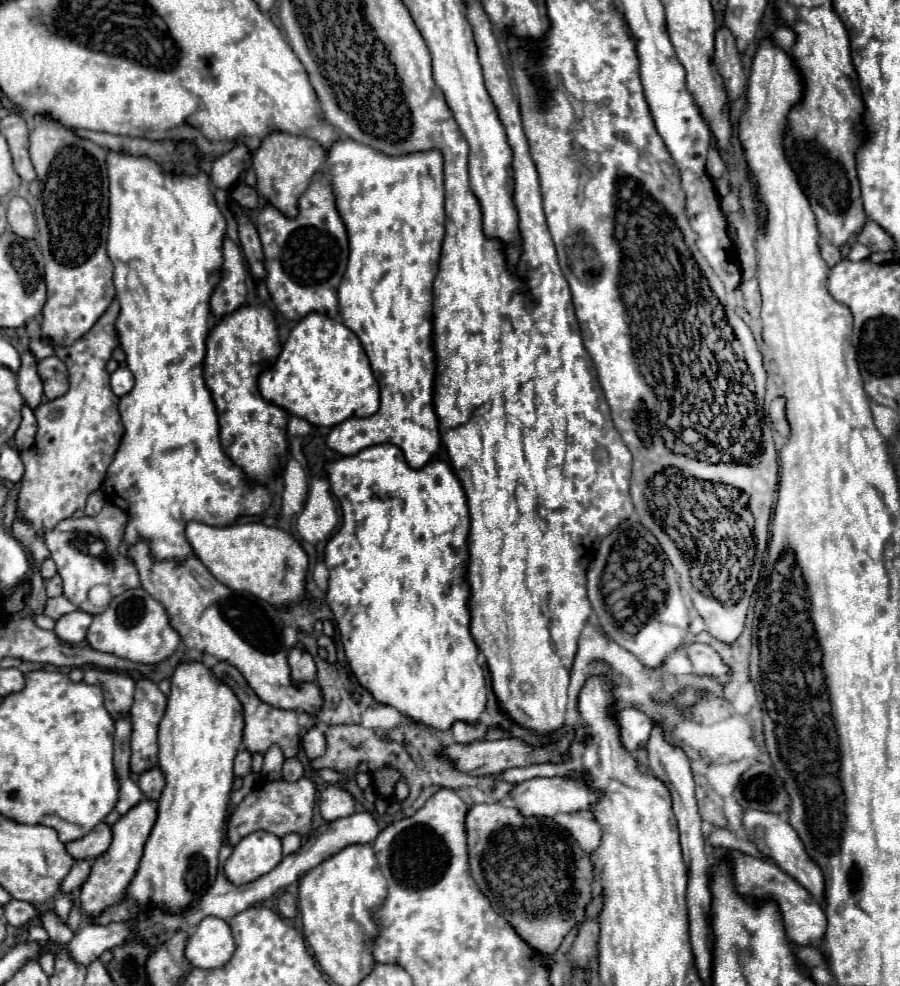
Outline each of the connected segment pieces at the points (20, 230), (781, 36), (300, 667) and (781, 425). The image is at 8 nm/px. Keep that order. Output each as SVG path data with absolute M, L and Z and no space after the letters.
M14 195L8 201L8 225L10 225L12 233L16 233L18 237L24 237L24 239L32 239L36 233L32 207L20 195Z
M780 27L780 29L776 29L772 37L774 37L776 45L780 45L780 47L786 49L786 51L796 43L796 33L794 33L794 29L790 29L790 27Z
M302 647L290 649L288 665L290 665L290 677L294 685L302 685L304 681L316 681L316 665L306 649Z
M778 397L770 403L768 407L768 419L772 423L772 427L782 435L782 437L788 437L790 431L788 431L788 421L786 421L786 413L784 413L784 399Z

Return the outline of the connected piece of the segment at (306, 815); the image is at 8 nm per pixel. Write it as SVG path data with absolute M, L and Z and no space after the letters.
M306 777L298 779L296 783L286 783L286 781L262 783L260 787L250 791L244 797L244 801L238 805L238 809L232 813L232 817L226 825L228 839L232 845L236 845L242 837L246 837L248 833L254 833L258 829L270 831L276 837L284 837L286 833L306 835L310 831L310 823L312 823L314 801L316 801L316 789L314 789L312 781Z

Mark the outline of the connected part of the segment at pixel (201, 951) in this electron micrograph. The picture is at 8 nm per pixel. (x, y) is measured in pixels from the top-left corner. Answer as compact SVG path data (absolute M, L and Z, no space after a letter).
M204 917L196 933L188 939L184 955L192 967L214 969L226 965L234 949L234 937L228 923L220 917Z

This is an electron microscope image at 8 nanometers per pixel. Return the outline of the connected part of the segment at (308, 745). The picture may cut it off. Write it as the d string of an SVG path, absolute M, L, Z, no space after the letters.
M312 727L302 737L302 747L304 747L304 751L306 751L310 761L320 757L320 755L324 755L324 749L326 749L326 737L324 737L324 733L318 727Z

